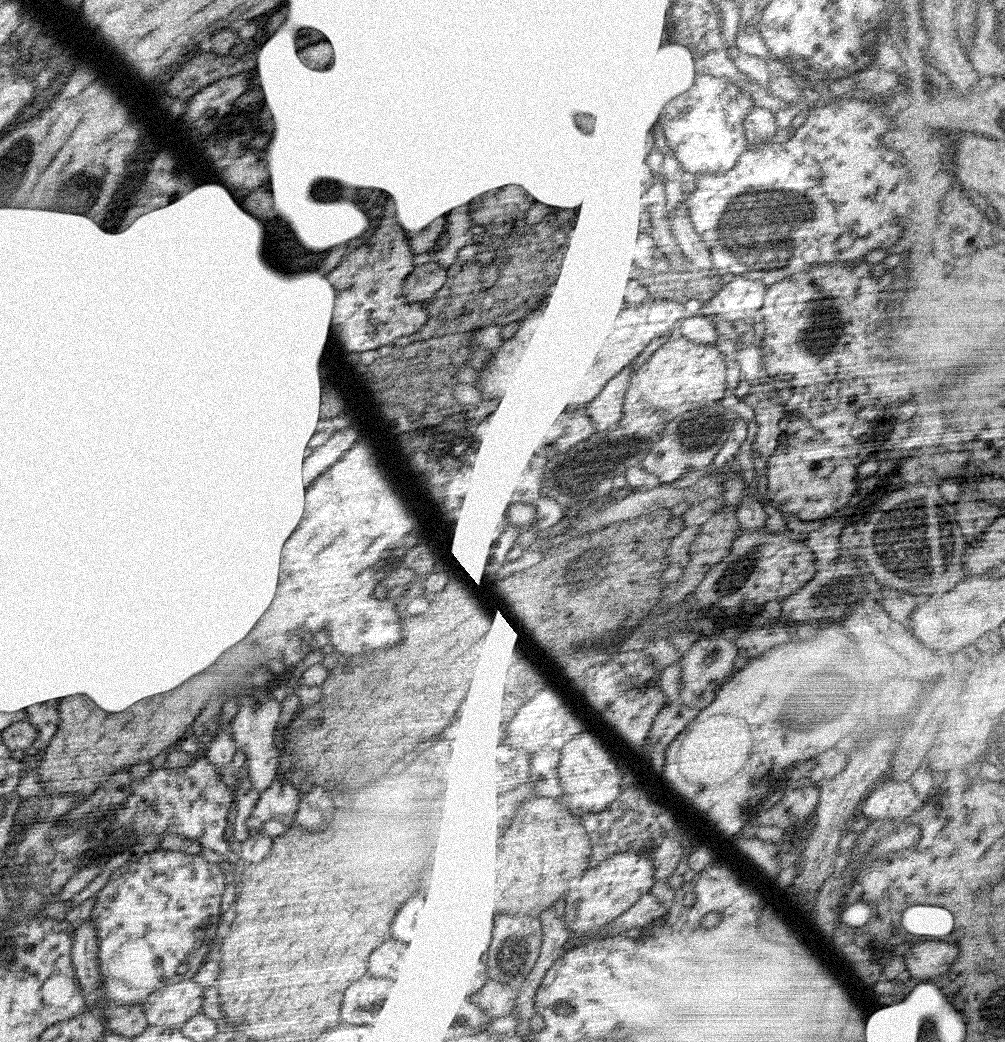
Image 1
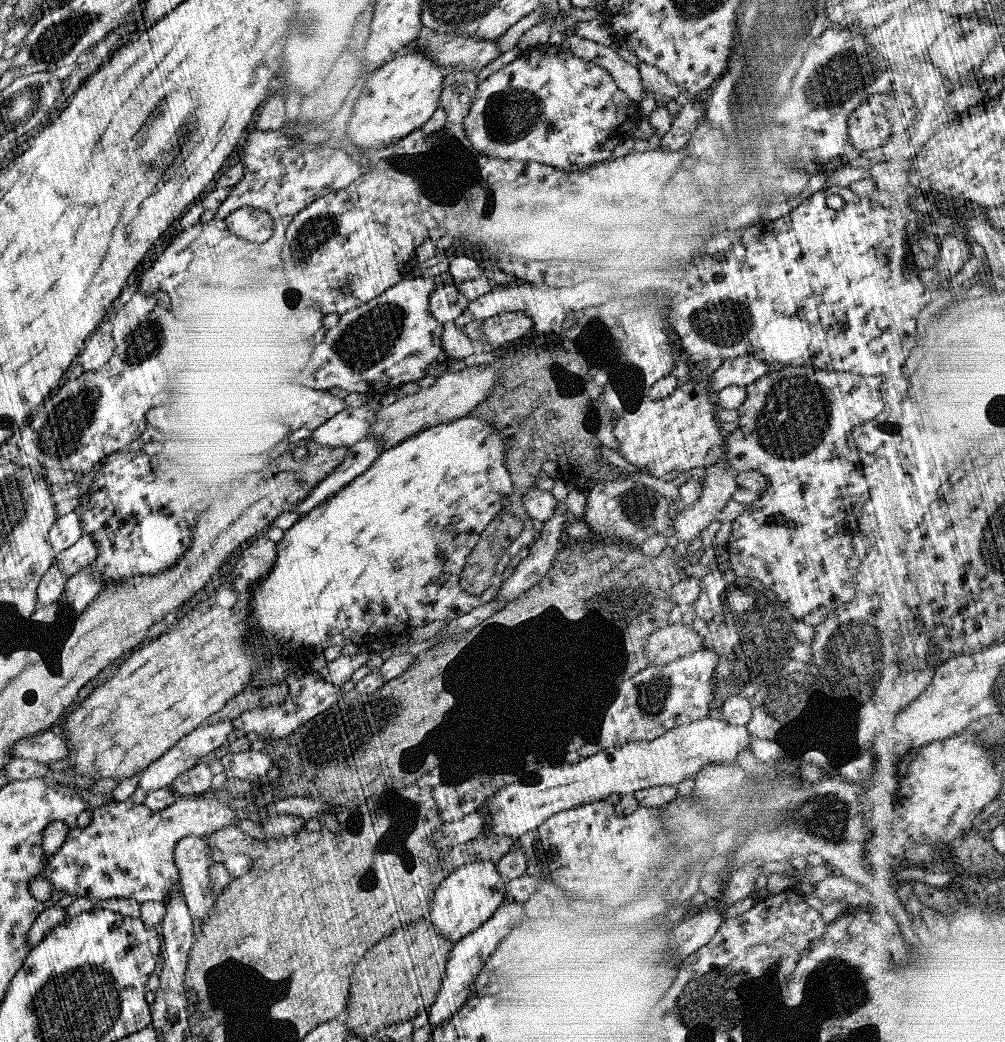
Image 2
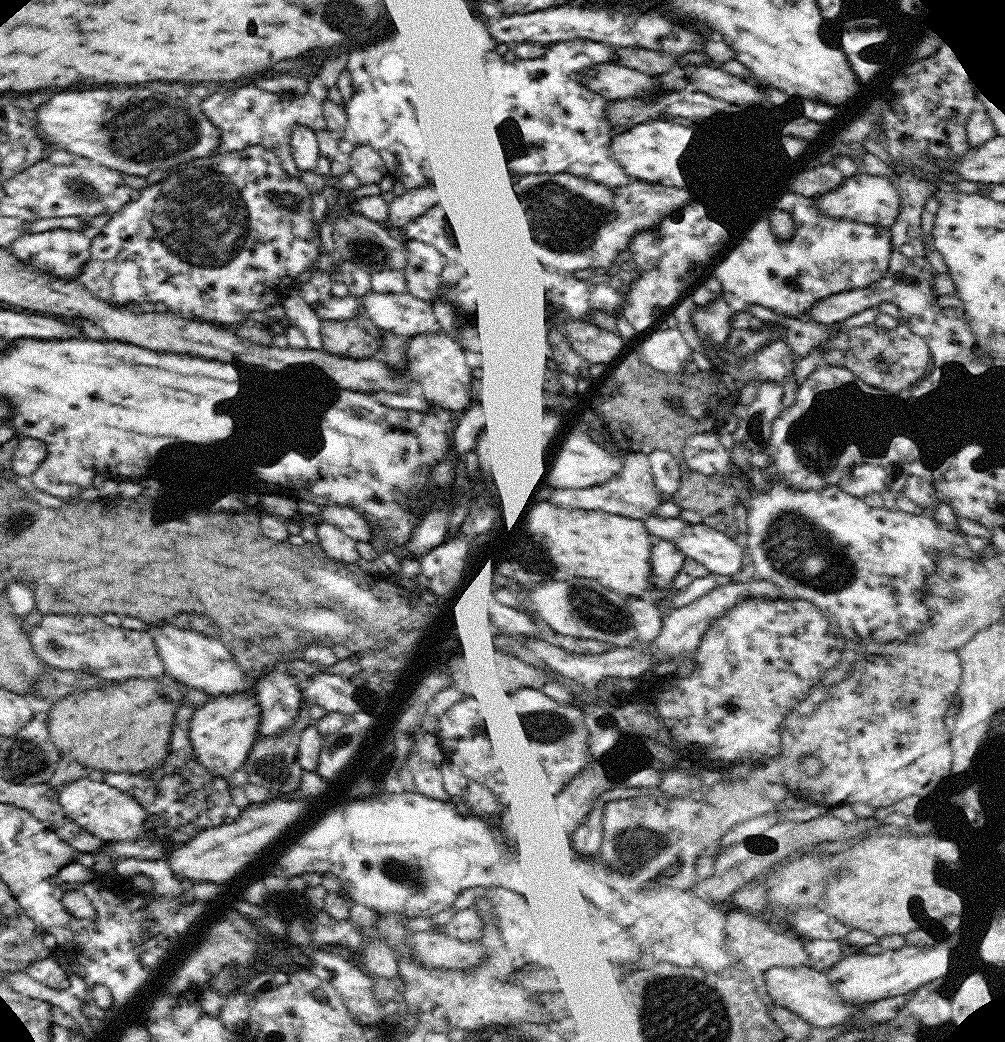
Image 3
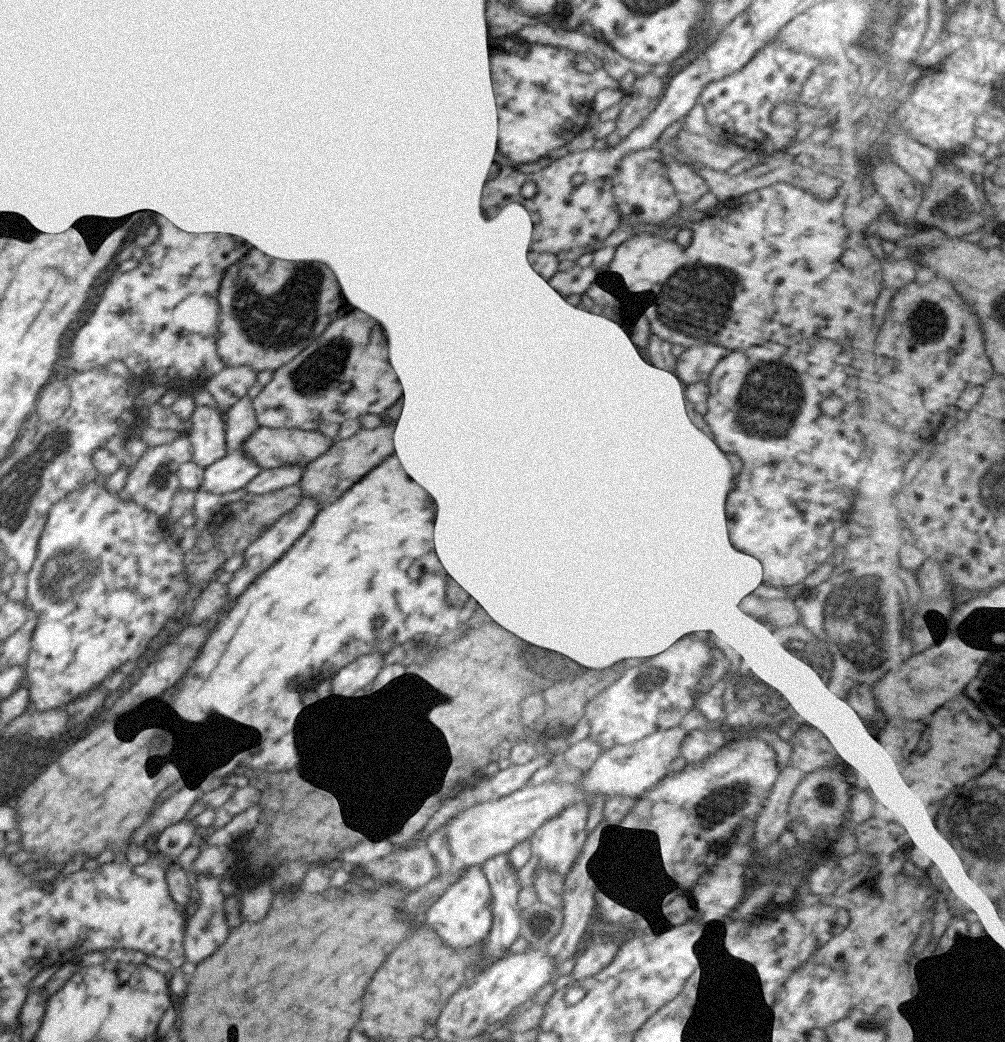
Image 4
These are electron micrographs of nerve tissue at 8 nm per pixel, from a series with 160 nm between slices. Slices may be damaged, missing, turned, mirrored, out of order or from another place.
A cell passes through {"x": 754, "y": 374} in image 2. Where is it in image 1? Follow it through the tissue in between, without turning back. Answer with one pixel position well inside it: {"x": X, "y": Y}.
{"x": 740, "y": 300}

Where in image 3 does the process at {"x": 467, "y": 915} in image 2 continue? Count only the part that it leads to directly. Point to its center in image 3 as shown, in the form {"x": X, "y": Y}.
{"x": 221, "y": 731}

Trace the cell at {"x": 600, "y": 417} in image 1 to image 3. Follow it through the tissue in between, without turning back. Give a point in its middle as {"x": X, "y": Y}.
{"x": 632, "y": 493}

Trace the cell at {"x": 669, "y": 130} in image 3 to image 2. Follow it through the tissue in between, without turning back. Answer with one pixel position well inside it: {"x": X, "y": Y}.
{"x": 398, "y": 99}

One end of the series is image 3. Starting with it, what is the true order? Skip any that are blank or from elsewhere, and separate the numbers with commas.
3, 1, 4, 2

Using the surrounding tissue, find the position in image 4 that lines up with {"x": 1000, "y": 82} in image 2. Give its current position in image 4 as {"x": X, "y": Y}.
{"x": 940, "y": 47}

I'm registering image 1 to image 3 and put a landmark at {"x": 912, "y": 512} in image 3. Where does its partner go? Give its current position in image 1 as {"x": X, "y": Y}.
{"x": 814, "y": 120}

